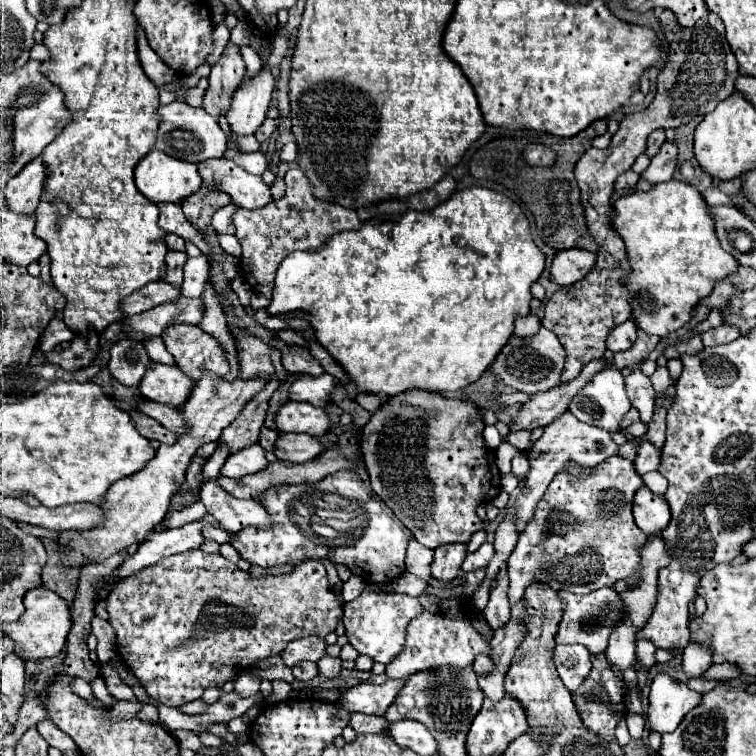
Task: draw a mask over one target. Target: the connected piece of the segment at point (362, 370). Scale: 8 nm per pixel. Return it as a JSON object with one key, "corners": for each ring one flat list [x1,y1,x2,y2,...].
{"corners":[[471,187,453,193,449,201,437,205,433,211,407,211,401,219,393,223,379,223,377,219,367,221,357,231,339,233,337,237,331,237,323,249,309,249,309,251,293,251,277,269,273,299,267,307,269,315,285,315,303,311,311,317,311,327,315,331,317,341,327,349,327,353,343,367,345,375,349,377,349,385,345,385,345,393,349,399,355,399,359,393,369,395,399,395,411,389,423,389,423,391,457,391,481,377,481,373,493,363,493,357,501,351,501,345,509,341,513,335,513,319,515,315,527,315,529,313,529,301,531,301,531,283,539,279,545,267,545,257,539,251,539,247,531,239,531,227,517,203,513,203,503,193,485,189,485,187]]}

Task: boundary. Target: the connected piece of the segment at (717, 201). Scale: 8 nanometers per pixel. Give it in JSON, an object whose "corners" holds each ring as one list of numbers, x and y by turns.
{"corners":[[717,183,711,189,705,189,701,195,703,195,703,199,705,199,707,205,723,205,723,203,731,205,731,199,723,191,719,191]]}

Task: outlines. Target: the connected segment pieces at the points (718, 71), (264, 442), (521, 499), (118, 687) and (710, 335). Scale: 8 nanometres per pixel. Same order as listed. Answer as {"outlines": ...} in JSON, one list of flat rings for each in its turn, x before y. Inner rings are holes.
{"outlines":[[[669,9,661,13,659,21,663,27,663,35,669,43,669,57,665,67,659,71,655,99,647,109,627,115,621,121,619,131,613,135,607,149,601,151,591,147,575,165,575,179,581,189,585,223,599,249,593,269,581,281,555,291,545,303,545,317,541,325,551,329,565,349,565,369,561,373,561,383,573,381,581,373,581,369,595,357,601,359,607,349,607,333,631,317,629,291,621,281,621,277,629,275,629,261,623,249,623,241,611,227,609,219,615,179,621,173,629,171,635,159,645,151,649,133,653,133,655,129,677,129,697,115,711,113,735,91,733,85,739,77,737,59,725,39,725,27,715,13,709,13,703,23,697,23,689,29,681,29,681,25,677,25,677,19,673,17,673,11]],[[261,427,261,433,259,433,259,445,265,449,265,451,273,451,273,445,275,445,275,439,277,439,277,431,275,429,269,429,269,427]],[[569,411,563,413,557,421,553,421,551,425,545,427,541,439,535,443,533,451,529,453,529,463,531,463,531,471,527,475,525,485,521,487,521,493,515,499,515,511,513,511,513,523,517,533,523,533,527,523,533,519,533,511,537,501,543,497,545,489,549,487,551,479,565,469,567,463,579,463,579,465,587,465,587,467,595,467,599,463,603,463,607,457,617,455,617,445,611,441,609,433,593,427,593,425,585,425,581,421,577,421]],[[109,663,101,665,101,675,105,679,105,685,107,685,107,691,117,699,117,701,137,701,131,687,125,685,119,677,119,671]],[[719,325,711,331,703,333,703,345,723,345,723,343,731,343,733,339,737,339,741,333,737,333,737,329,729,327,729,325]]]}

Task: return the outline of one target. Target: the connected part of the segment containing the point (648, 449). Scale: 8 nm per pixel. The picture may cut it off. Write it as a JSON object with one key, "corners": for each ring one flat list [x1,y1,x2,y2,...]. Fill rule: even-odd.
{"corners":[[623,431,623,435,627,437,629,443,637,443,637,459,633,461,637,473,639,473,639,475,645,475,647,471,655,471,657,465,659,465,659,455,661,455,661,451,659,451,655,445,651,445,649,441,639,439,639,437,633,437,633,435,627,433,627,431]]}

